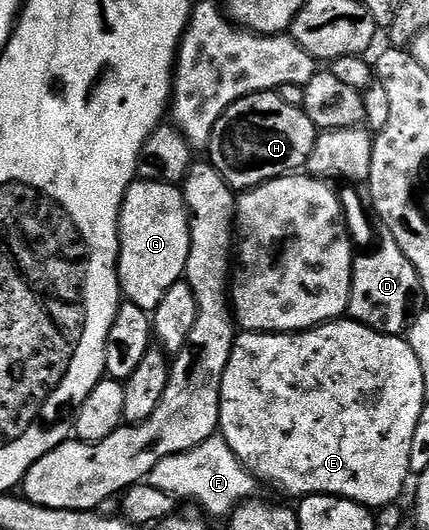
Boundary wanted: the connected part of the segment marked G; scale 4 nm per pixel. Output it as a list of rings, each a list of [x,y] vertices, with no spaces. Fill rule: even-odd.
[[[132,182],[119,209],[119,284],[126,301],[153,312],[165,292],[184,277],[191,247],[187,199],[179,186]]]

